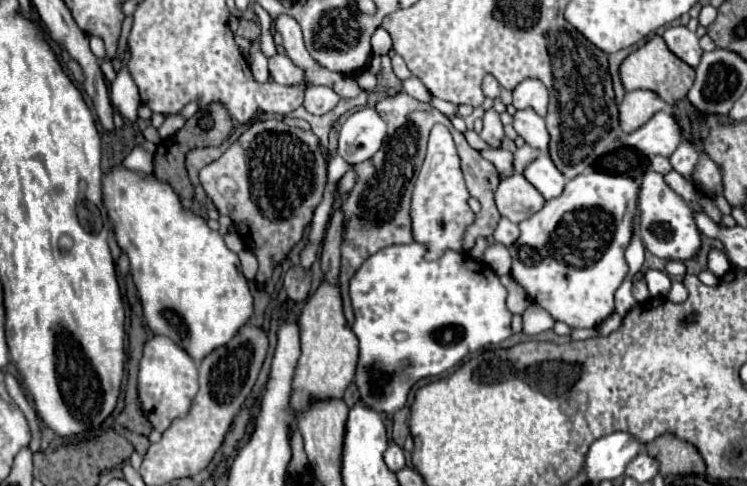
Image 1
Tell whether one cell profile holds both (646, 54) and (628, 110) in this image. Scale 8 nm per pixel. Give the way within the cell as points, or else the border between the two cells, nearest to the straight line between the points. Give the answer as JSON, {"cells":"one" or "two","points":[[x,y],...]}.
{"cells":"two","points":[[626,92],[636,91],[637,89],[654,91],[671,107]]}

